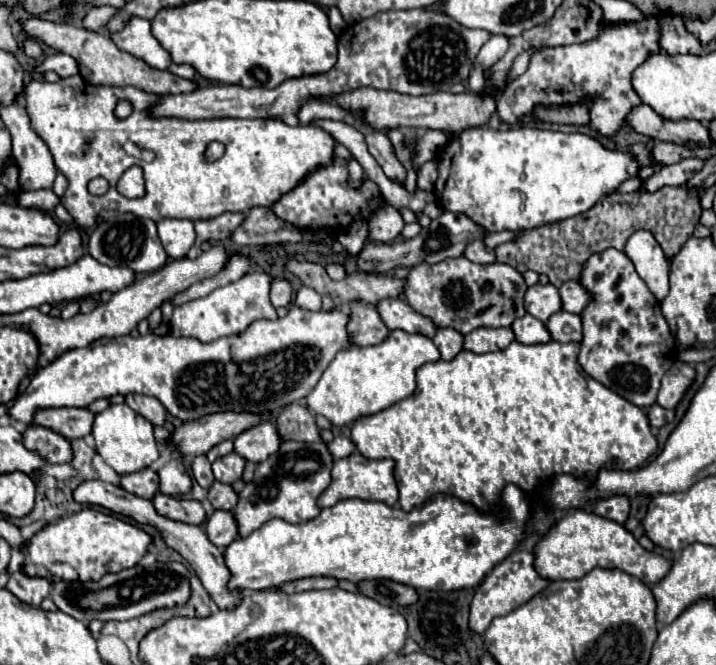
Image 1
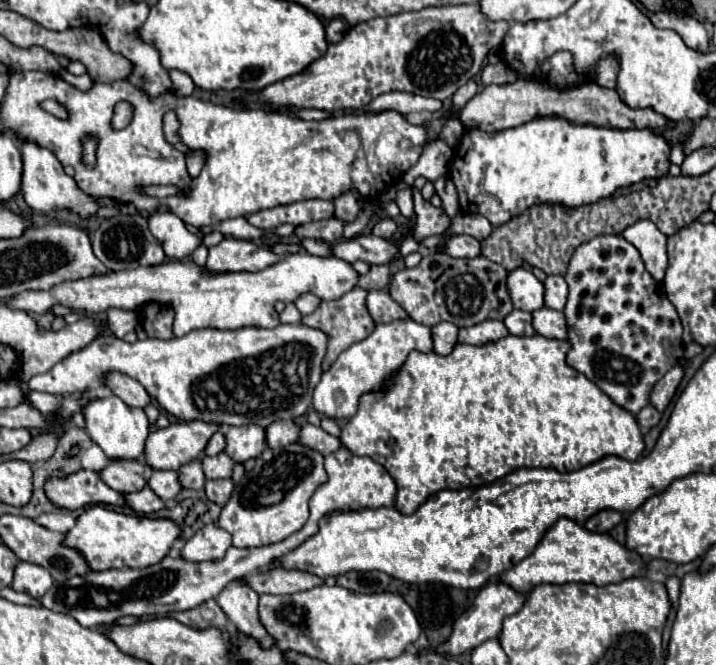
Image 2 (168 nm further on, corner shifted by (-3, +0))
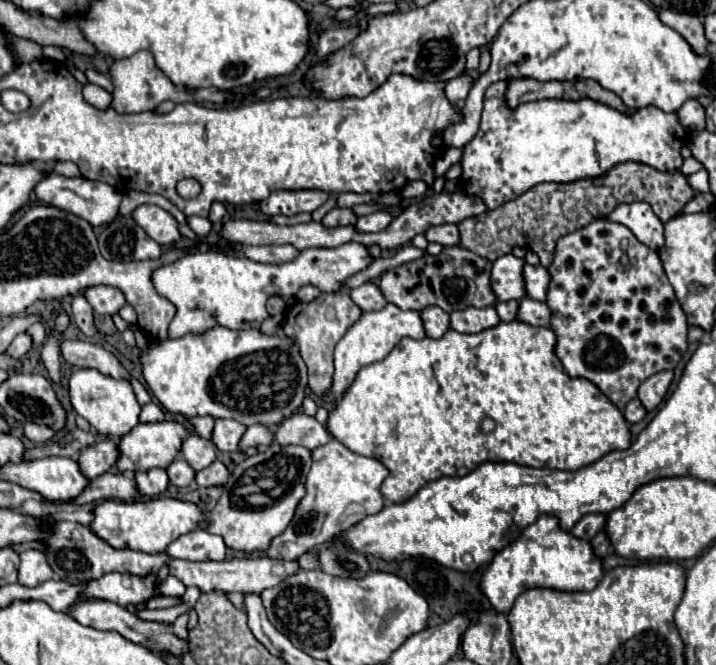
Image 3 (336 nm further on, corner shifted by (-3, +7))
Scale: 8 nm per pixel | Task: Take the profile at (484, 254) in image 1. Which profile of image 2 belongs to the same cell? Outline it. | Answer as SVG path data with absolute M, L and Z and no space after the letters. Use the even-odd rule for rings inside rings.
M451 236L441 244L441 250L453 258L475 258L481 254L481 244L473 236Z

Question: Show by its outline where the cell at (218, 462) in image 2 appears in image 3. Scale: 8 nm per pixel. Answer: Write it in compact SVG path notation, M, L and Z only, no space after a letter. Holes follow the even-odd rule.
M195 433L189 435L183 443L183 459L195 469L195 471L201 471L203 467L209 467L217 455L215 455L215 445L207 439L199 439Z

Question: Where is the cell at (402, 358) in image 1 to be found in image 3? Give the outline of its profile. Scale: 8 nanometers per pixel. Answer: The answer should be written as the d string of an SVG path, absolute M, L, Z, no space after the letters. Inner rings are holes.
M389 303L381 311L363 313L361 319L353 327L349 327L349 331L335 345L335 373L333 373L331 387L321 395L321 401L335 403L337 399L341 399L345 395L345 391L349 389L349 385L353 383L357 371L363 365L371 365L371 363L385 359L403 337L419 337L419 339L425 337L425 327L423 327L421 315L417 311L403 311L403 309L395 307L393 303Z

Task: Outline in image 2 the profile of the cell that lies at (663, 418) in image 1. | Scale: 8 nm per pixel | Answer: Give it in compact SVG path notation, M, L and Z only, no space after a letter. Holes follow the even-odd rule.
M647 404L637 416L637 422L639 422L639 426L643 428L643 430L647 430L647 428L651 428L651 426L655 426L657 422L659 422L659 418L661 418L661 414L651 406L651 404Z

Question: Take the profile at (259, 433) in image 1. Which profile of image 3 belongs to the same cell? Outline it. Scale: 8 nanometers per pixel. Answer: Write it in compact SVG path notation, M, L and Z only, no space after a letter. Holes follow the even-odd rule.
M217 419L213 429L213 443L219 451L239 451L239 439L243 437L243 423L235 423L235 419Z

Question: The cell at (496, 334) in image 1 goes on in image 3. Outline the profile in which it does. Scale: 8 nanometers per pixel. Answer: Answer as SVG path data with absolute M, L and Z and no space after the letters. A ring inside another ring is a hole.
M467 307L465 311L453 311L451 313L451 329L459 333L479 333L491 327L497 327L501 323L495 307Z

